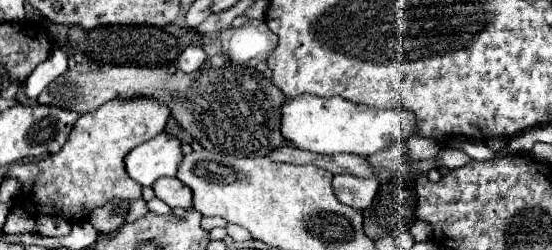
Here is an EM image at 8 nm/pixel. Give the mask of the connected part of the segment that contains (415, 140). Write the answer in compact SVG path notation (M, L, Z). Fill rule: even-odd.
M411 135L407 139L407 145L411 149L411 159L417 161L417 159L433 159L439 151L439 141L435 139L423 139L419 135Z

